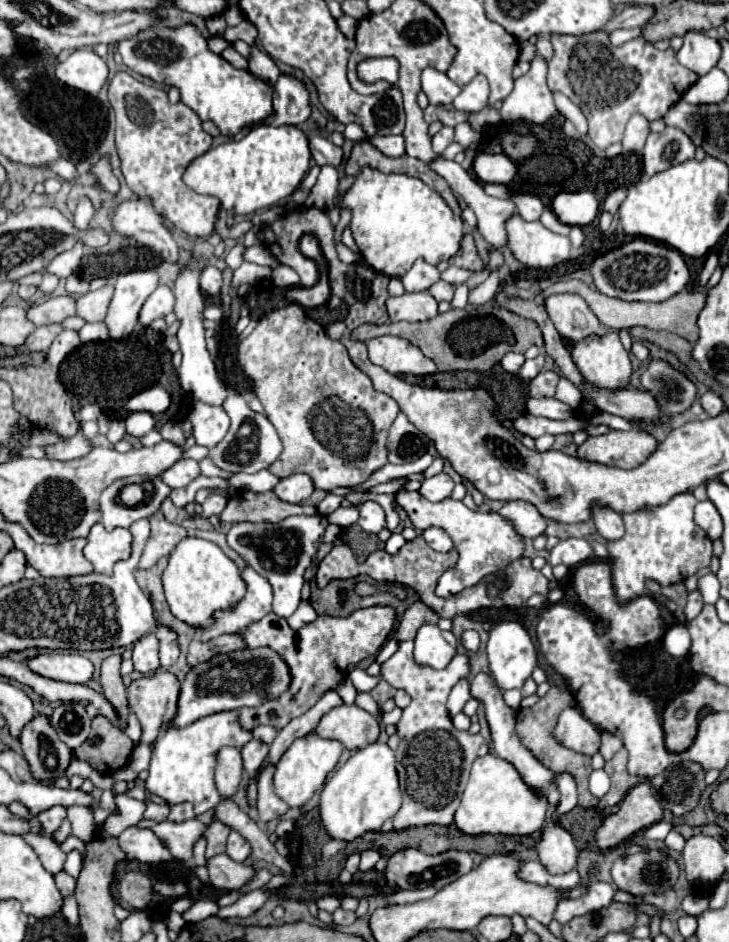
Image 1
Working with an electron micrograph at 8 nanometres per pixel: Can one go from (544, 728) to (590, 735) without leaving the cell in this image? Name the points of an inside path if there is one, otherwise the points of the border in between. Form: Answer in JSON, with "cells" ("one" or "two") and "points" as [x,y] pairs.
{"cells":"two","points":[[577,707],[566,708],[560,714],[560,717],[557,721],[556,729],[554,730],[554,736],[565,747],[571,748],[573,751],[591,757]]}

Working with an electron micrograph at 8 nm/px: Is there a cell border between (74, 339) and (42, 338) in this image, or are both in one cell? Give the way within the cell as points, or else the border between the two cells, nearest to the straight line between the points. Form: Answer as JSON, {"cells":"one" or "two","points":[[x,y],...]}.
{"cells":"two","points":[[45,355],[47,351],[50,349],[50,346],[53,344],[53,341],[65,329]]}

